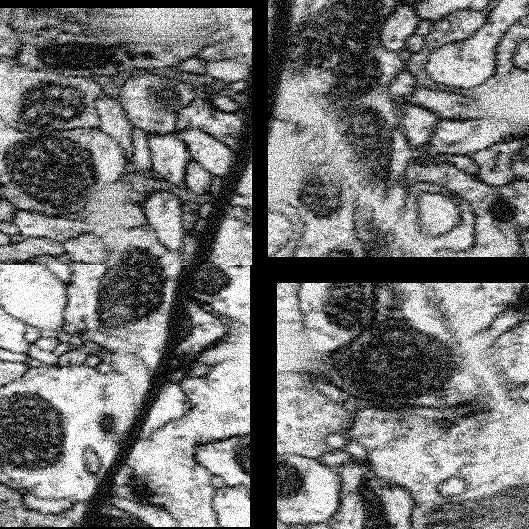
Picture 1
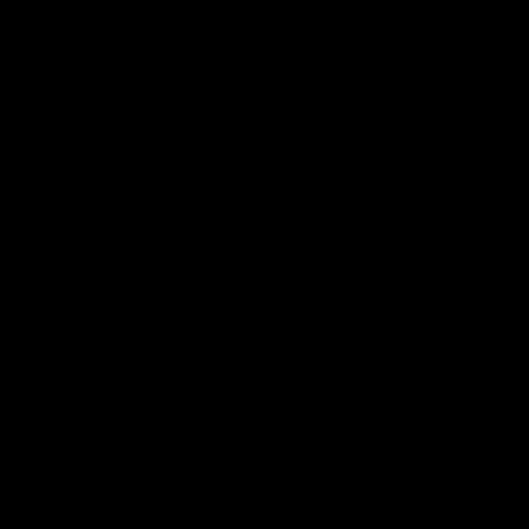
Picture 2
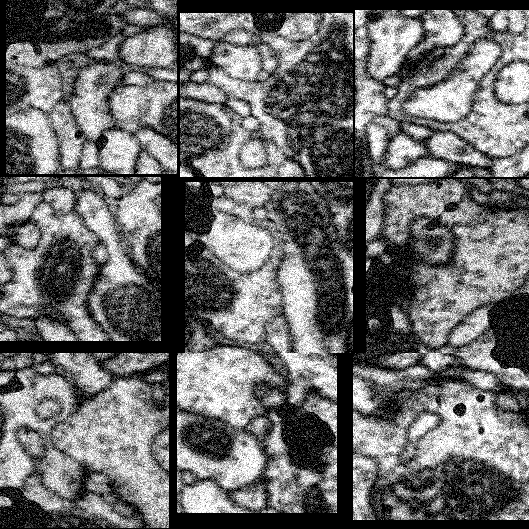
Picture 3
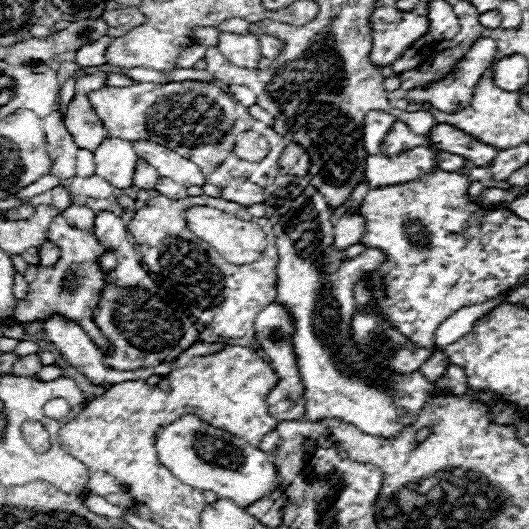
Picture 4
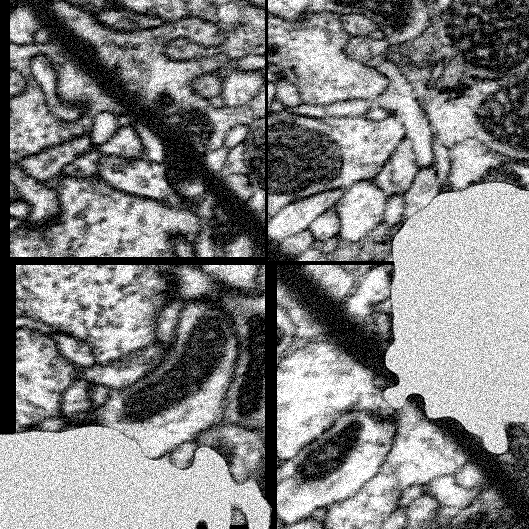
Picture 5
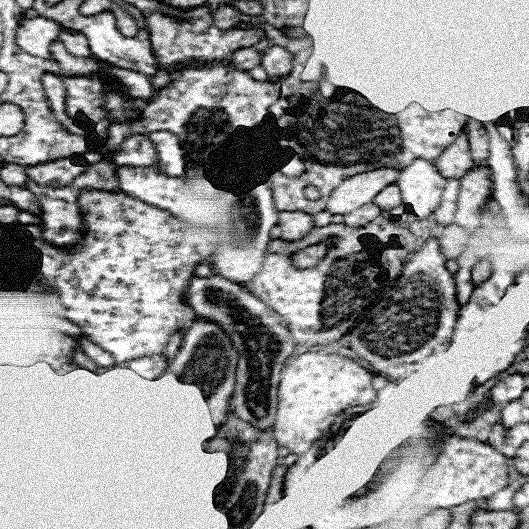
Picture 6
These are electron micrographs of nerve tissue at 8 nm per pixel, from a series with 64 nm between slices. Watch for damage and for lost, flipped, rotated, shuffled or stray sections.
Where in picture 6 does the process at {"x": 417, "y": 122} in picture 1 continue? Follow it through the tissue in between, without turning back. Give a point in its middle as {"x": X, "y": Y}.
{"x": 138, "y": 151}

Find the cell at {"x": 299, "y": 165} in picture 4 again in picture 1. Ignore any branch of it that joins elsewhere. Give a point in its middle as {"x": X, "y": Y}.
{"x": 317, "y": 154}

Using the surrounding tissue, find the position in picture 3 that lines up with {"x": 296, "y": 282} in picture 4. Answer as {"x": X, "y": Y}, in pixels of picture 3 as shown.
{"x": 304, "y": 287}

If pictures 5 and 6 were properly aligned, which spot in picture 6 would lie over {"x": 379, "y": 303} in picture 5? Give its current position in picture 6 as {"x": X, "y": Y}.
{"x": 435, "y": 264}

